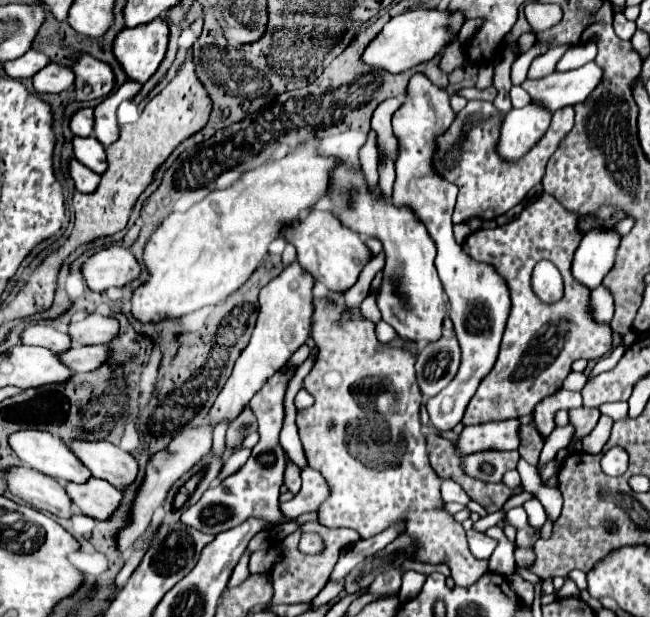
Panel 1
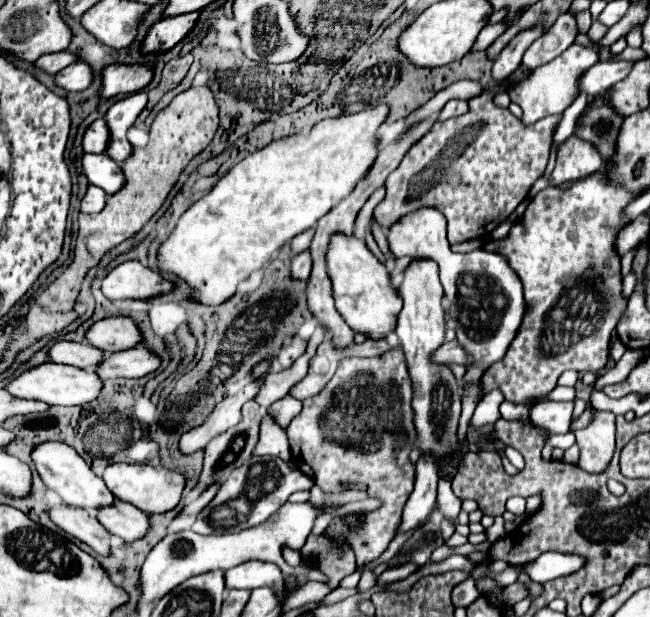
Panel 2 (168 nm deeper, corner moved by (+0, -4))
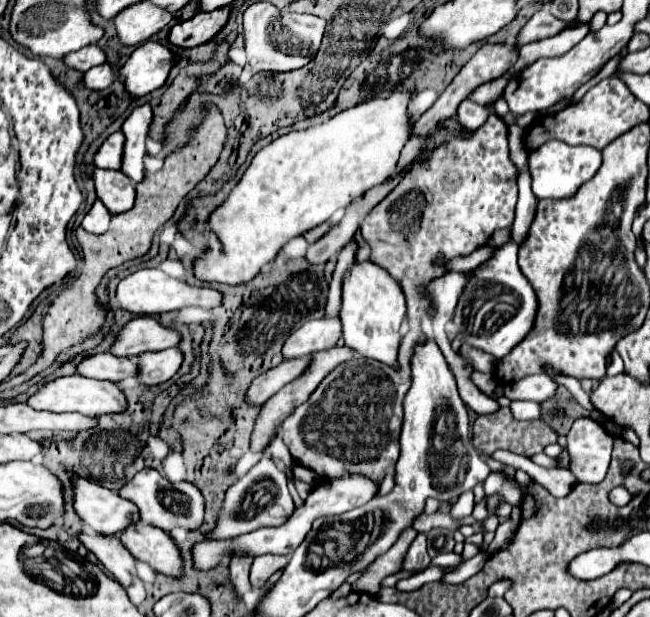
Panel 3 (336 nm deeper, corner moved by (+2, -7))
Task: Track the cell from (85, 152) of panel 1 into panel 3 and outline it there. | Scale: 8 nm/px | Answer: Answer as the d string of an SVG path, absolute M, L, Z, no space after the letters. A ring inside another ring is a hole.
M95 169L93 181L97 187L97 197L113 215L125 213L135 205L135 185L121 171Z

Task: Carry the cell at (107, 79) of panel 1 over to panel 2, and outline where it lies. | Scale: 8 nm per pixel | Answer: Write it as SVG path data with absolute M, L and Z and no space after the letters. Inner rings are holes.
M109 64L101 70L101 98L113 98L117 94L131 94L147 86L153 78L151 66L123 66L123 64Z

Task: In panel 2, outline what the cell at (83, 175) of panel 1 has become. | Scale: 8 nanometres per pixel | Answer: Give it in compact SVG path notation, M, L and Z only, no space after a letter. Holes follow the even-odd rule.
M89 184L89 186L87 186L87 192L85 192L85 198L81 200L81 210L87 212L87 214L101 212L105 200L107 200L107 198L105 198L105 192L103 192L99 186Z

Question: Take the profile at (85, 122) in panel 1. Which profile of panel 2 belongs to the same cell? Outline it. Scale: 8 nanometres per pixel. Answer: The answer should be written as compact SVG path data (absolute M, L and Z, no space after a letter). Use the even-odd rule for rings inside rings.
M95 120L83 134L83 150L85 152L105 152L107 148L107 140L109 140L109 128L105 124L105 120Z

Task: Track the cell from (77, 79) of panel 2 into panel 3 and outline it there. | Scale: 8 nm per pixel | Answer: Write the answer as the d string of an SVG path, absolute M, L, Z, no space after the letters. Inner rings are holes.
M103 63L103 65L97 65L97 67L89 69L89 71L85 73L85 79L83 79L83 81L85 81L85 85L87 85L89 89L99 91L99 89L107 89L117 77L119 77L119 73L113 71L109 63Z

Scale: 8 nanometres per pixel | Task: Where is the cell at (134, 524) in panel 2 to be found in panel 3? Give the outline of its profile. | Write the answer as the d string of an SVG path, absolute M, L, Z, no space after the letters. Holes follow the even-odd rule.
M139 521L137 525L129 527L125 535L121 535L121 543L135 559L151 565L157 573L175 579L183 575L183 559L169 533Z

